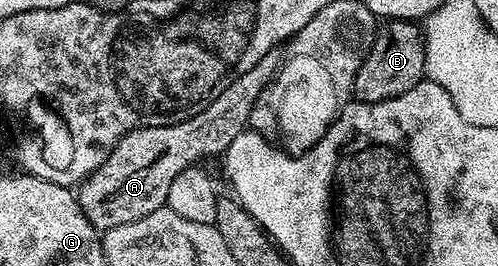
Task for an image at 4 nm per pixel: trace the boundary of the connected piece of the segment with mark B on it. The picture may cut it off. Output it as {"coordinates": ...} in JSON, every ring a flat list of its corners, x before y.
{"coordinates":[[390,20,372,37,366,58,354,78,352,96,362,104,377,104,390,98,407,96,411,88,421,87,425,76,421,29,411,20]]}

